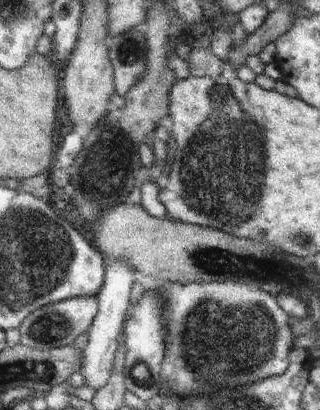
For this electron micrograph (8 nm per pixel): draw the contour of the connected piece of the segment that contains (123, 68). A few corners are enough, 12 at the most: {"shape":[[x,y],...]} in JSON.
{"shape":[[140,27],[109,38],[115,93],[145,76]]}

